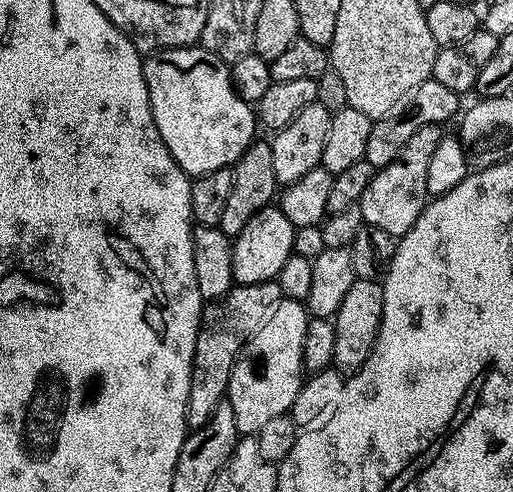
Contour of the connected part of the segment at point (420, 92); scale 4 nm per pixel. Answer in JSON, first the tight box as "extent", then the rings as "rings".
{"extent":[364,78,461,169],"rings":[[[431,78],[422,81],[422,85],[414,85],[414,89],[410,89],[410,93],[406,93],[406,97],[402,97],[402,101],[398,101],[398,105],[390,109],[390,113],[386,113],[381,119],[373,119],[370,137],[366,140],[364,160],[374,169],[390,165],[390,161],[394,161],[394,157],[402,153],[402,145],[406,145],[406,141],[410,141],[410,137],[414,137],[414,133],[418,133],[422,125],[447,125],[452,118],[453,122],[461,114],[460,101],[461,96],[454,89]]]}

